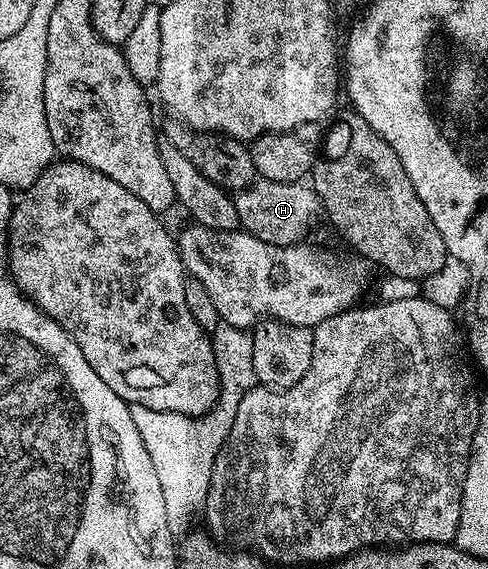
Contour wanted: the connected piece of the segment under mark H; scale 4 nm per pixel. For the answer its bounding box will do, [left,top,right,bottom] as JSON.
[233,179,323,245]

